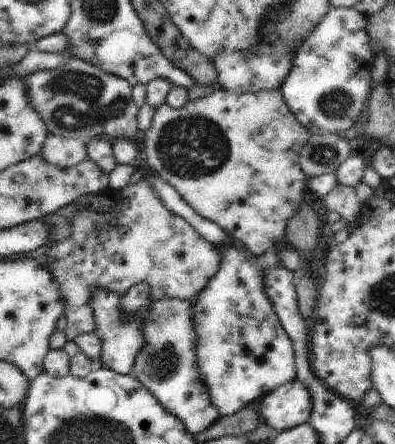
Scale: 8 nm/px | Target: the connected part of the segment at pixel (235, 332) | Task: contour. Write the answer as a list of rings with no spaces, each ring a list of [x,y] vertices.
[[[228,245],[226,249],[222,249],[222,247],[218,248],[218,253],[220,253],[220,267],[218,267],[218,272],[206,285],[205,289],[202,289],[200,293],[193,297],[194,300],[194,317],[192,317],[192,321],[194,321],[194,331],[196,338],[196,349],[194,349],[195,353],[195,362],[198,365],[198,371],[200,371],[200,375],[202,375],[202,381],[204,381],[205,388],[208,389],[208,395],[210,395],[210,401],[212,405],[218,409],[218,413],[220,416],[228,416],[233,415],[246,407],[253,402],[258,402],[266,395],[272,393],[278,389],[280,385],[284,385],[284,383],[288,383],[288,381],[295,381],[296,371],[295,371],[295,352],[293,349],[292,339],[290,339],[290,335],[286,333],[286,329],[282,327],[282,323],[280,323],[280,319],[278,319],[278,315],[274,313],[274,309],[272,308],[272,301],[266,295],[266,291],[264,291],[264,271],[266,269],[270,269],[270,267],[278,267],[280,263],[278,263],[278,251],[276,251],[276,247],[270,247],[265,253],[262,253],[260,256],[254,256],[251,252],[249,252],[246,248],[241,248],[242,245],[235,246]]]

